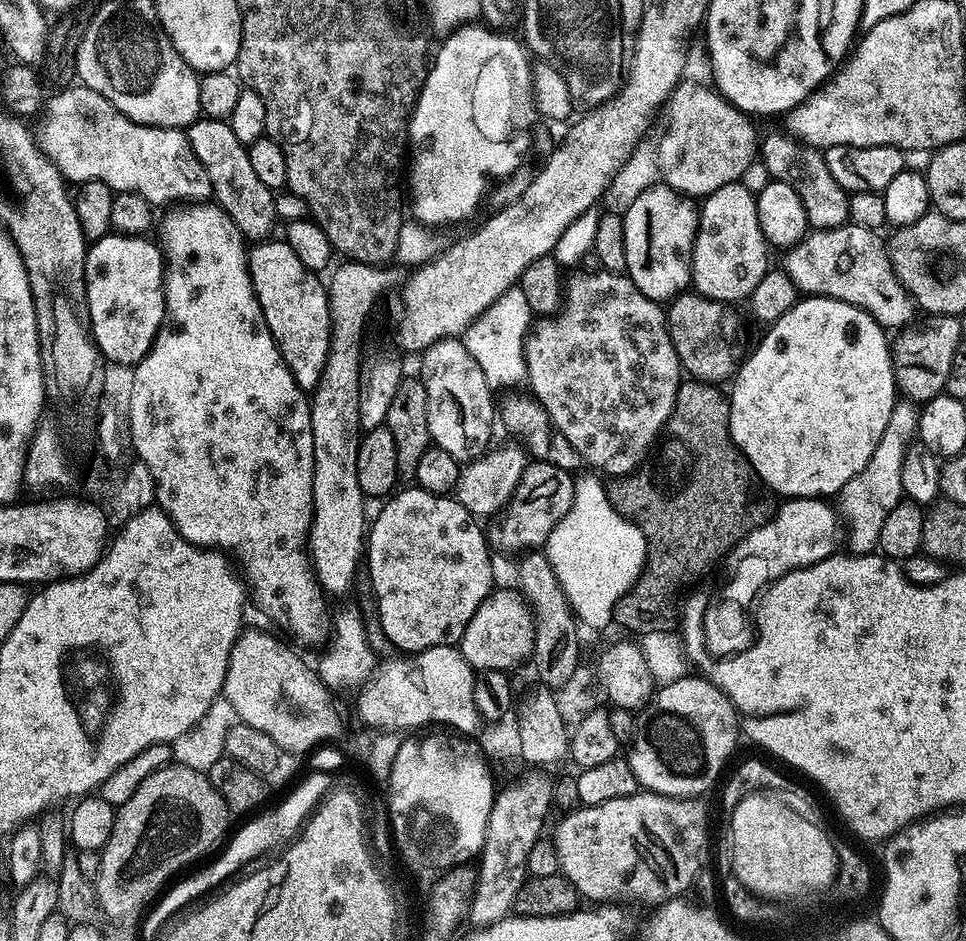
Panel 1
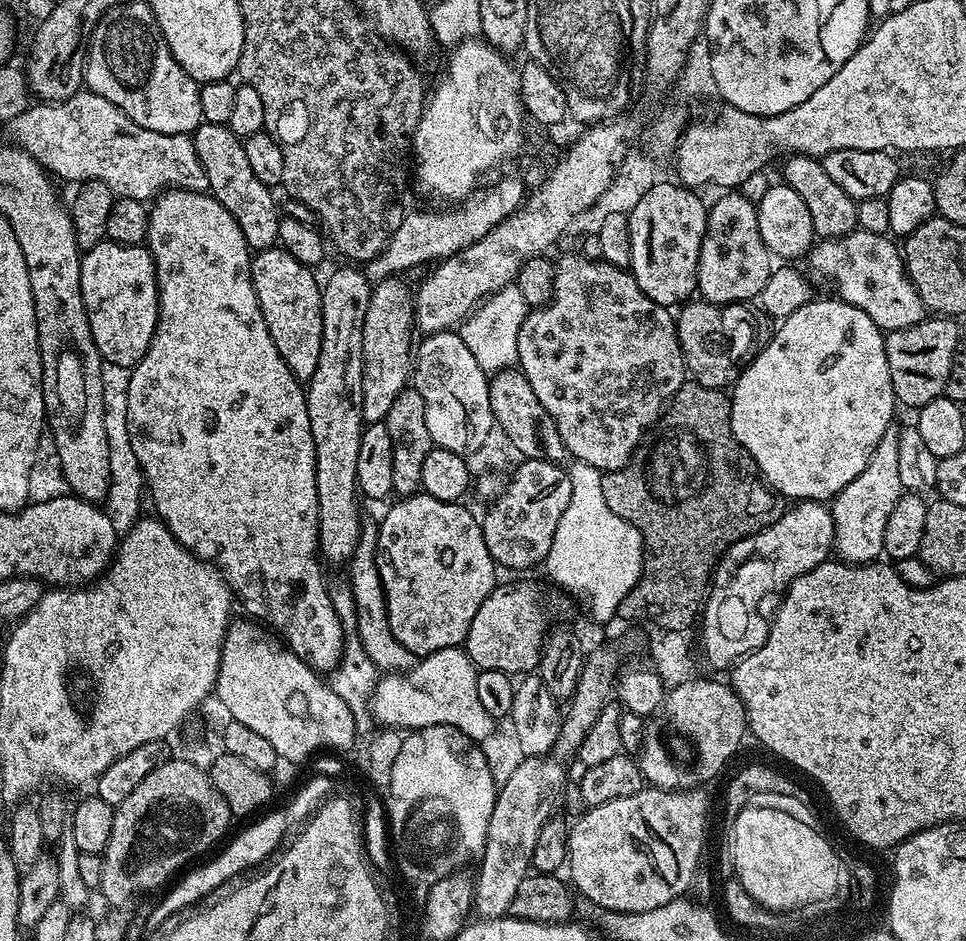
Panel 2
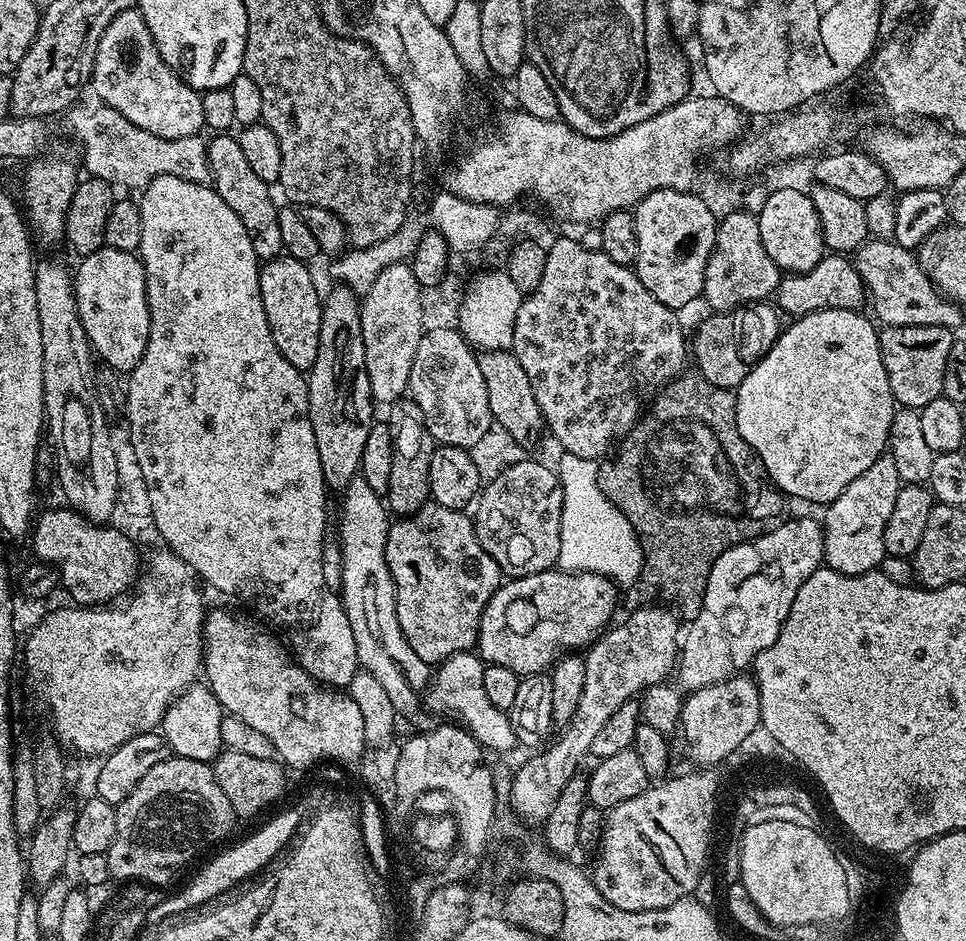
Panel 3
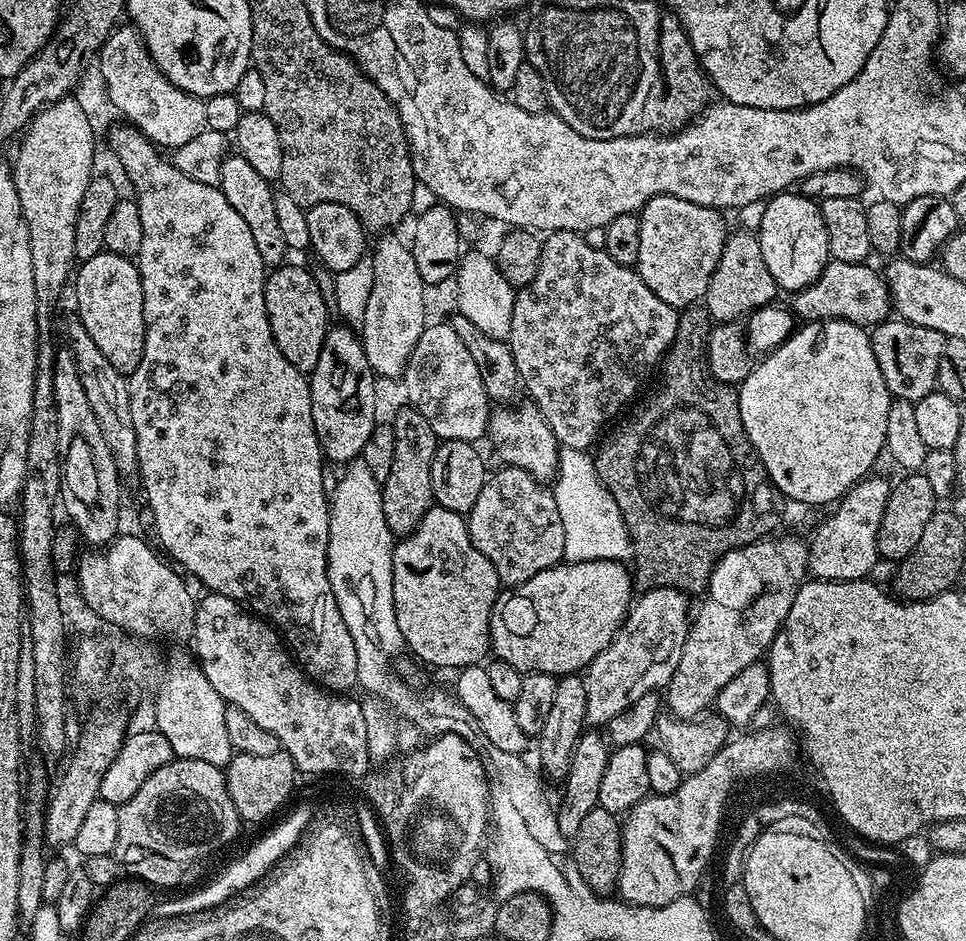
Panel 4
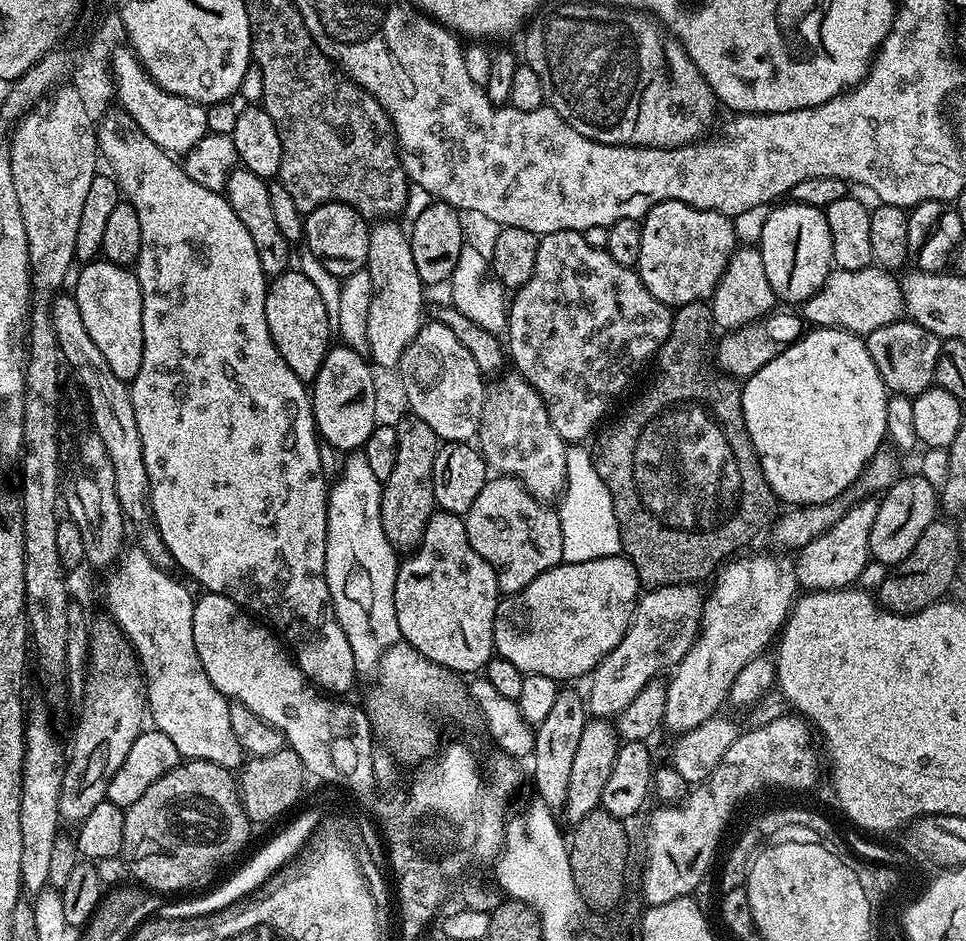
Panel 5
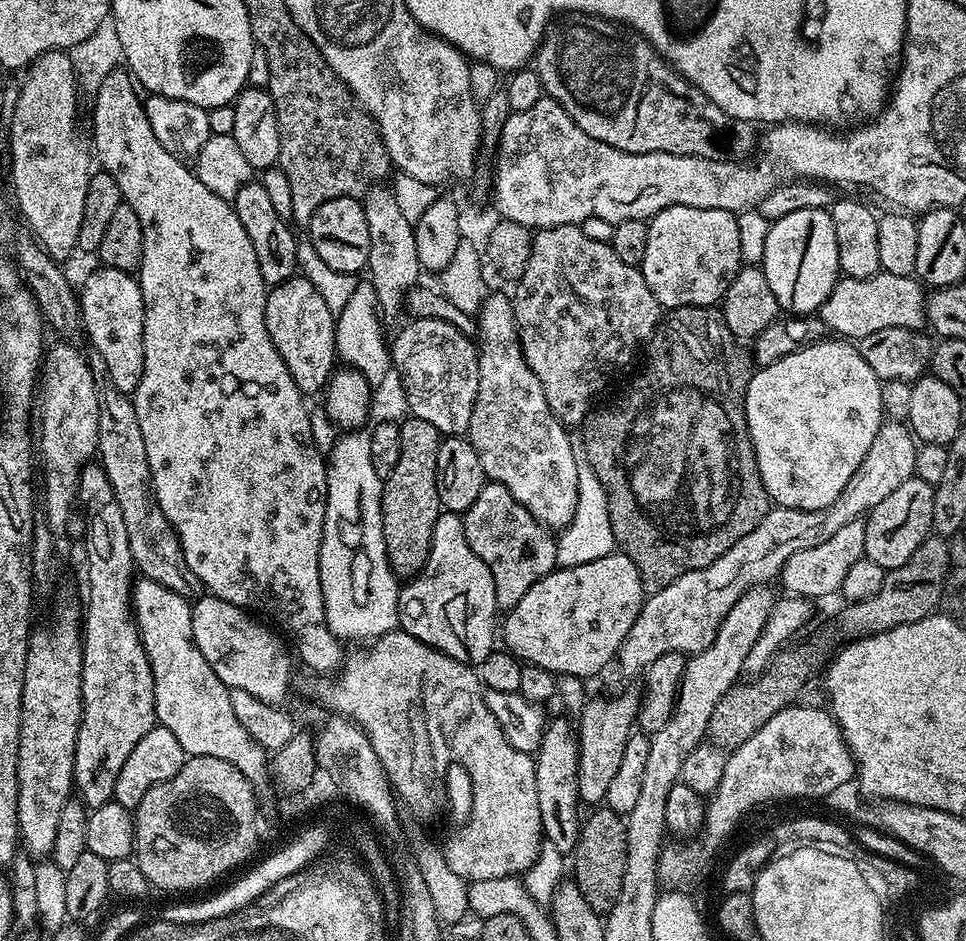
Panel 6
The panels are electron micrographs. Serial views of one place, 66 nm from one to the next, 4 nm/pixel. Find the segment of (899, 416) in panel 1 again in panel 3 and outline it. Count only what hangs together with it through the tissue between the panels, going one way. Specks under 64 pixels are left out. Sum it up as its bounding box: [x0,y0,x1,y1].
[822,454,902,576]

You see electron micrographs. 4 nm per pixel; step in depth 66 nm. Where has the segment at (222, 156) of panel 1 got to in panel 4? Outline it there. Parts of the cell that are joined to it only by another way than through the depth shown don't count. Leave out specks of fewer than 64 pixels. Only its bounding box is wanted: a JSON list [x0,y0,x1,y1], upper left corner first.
[218,154,289,269]

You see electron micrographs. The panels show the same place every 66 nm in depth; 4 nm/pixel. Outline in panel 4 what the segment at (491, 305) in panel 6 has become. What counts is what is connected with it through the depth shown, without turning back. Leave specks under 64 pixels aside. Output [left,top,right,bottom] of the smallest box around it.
[486,402,561,482]

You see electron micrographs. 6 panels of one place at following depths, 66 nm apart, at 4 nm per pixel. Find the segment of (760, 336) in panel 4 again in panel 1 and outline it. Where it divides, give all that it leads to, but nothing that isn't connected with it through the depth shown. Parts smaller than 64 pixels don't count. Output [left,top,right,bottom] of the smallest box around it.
[666,290,746,382]

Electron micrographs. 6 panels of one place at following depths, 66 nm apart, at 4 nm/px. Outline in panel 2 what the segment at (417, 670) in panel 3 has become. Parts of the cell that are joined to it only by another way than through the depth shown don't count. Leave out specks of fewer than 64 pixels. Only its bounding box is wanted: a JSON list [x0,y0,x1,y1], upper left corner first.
[350,523,414,674]

